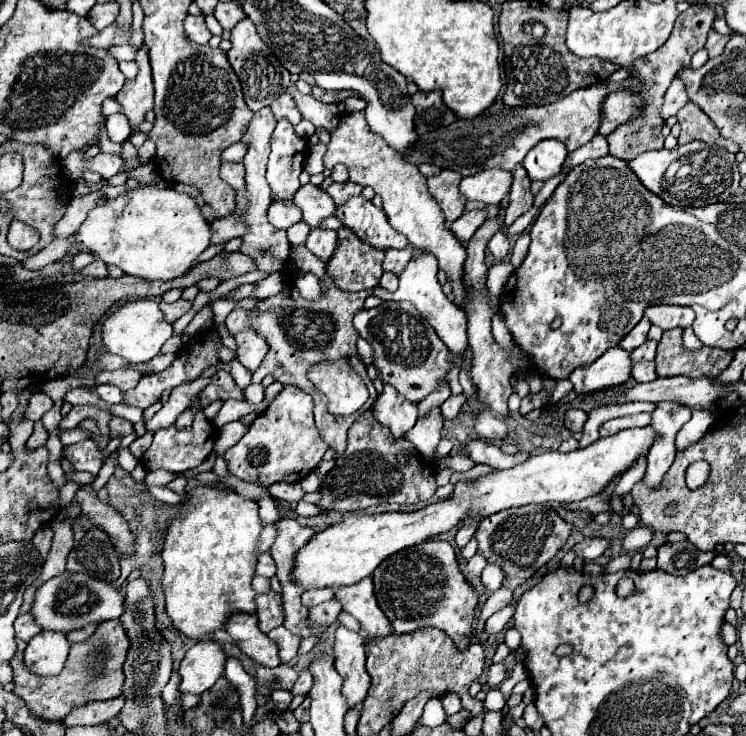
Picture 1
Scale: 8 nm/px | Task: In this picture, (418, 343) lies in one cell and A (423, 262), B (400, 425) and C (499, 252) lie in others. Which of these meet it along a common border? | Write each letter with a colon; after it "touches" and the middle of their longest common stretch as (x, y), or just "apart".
A: touches (426, 320)
B: touches (400, 395)
C: apart

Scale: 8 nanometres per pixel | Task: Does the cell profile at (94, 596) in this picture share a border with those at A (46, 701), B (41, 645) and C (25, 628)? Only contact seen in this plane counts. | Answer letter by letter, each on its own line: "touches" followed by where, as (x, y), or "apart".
A: touches (109, 620)
B: touches (53, 630)
C: touches (34, 620)

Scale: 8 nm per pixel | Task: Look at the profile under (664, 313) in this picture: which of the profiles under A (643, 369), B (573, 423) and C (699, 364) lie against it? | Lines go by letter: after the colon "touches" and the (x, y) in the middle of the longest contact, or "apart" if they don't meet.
A: apart
B: apart
C: touches (673, 328)

